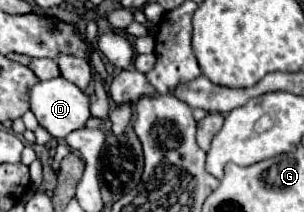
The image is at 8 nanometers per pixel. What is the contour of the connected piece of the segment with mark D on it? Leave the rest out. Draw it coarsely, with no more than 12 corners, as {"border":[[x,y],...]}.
{"border":[[63,77],[31,89],[31,111],[55,139],[85,127],[89,95]]}

